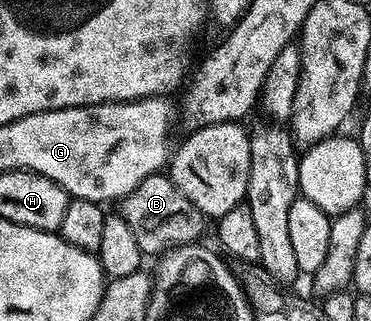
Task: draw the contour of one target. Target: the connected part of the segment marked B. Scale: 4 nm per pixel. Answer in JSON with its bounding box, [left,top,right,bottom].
[119,172,207,255]

